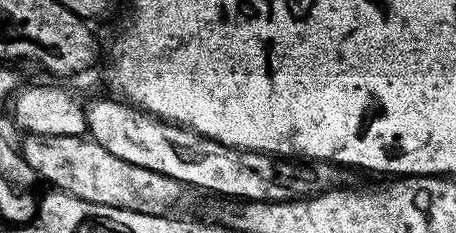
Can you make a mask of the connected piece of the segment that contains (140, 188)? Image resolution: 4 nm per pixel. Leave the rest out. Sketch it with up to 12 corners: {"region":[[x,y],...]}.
{"region":[[87,135],[28,136],[33,173],[74,198],[175,213],[185,184]]}

